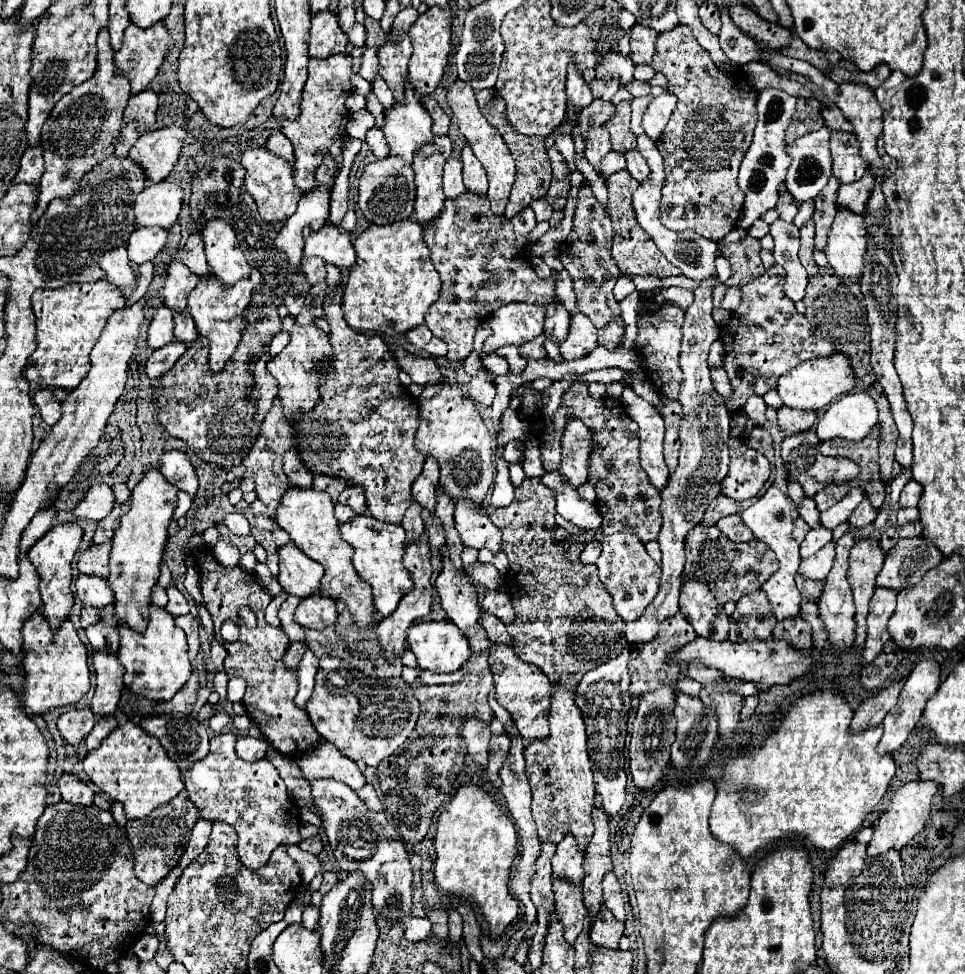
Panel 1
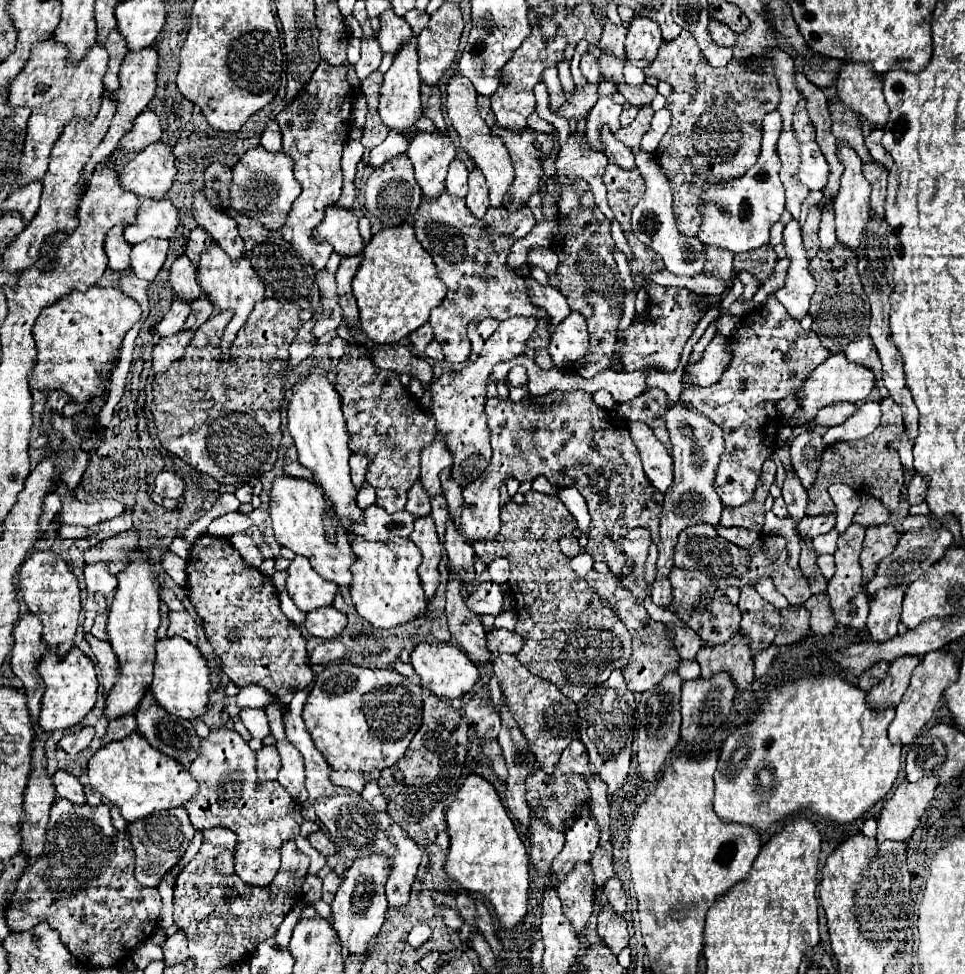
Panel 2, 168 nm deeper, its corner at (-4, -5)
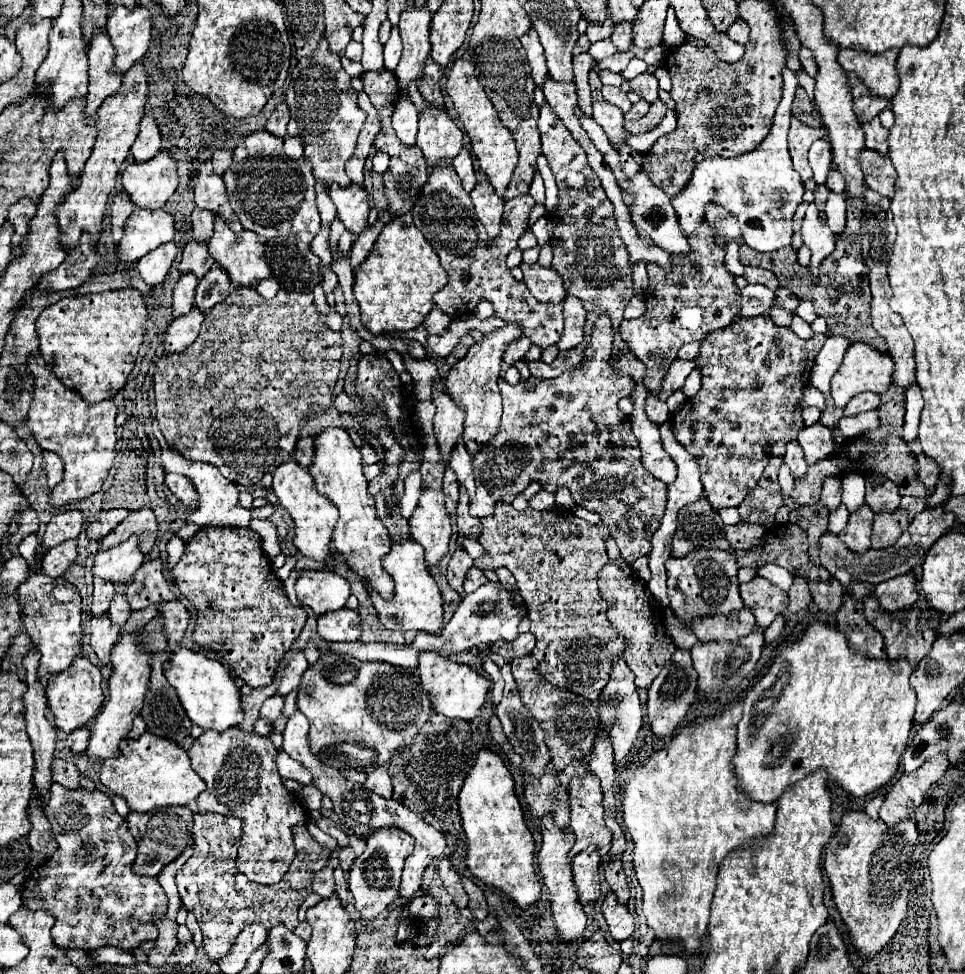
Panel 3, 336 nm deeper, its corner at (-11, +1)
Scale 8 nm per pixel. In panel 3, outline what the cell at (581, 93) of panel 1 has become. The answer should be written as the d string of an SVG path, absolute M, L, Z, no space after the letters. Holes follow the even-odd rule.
M608 38L608 40L600 40L600 42L594 42L588 50L588 54L594 58L594 60L604 60L608 56L612 56L616 52L616 46L614 42Z

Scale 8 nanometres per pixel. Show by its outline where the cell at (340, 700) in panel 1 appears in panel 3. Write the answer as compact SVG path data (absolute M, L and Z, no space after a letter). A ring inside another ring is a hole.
M322 654L300 680L298 710L310 720L310 752L322 762L338 770L366 770L368 766L382 766L404 746L412 742L418 730L430 718L428 694L412 670L392 666L388 662L360 662L348 654Z

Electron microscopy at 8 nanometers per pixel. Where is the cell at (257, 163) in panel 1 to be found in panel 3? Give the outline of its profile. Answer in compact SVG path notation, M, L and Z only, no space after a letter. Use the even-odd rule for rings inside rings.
M258 130L236 146L232 166L222 178L240 224L256 232L262 242L266 242L266 238L294 236L298 232L318 234L320 214L314 200L314 176L312 166L304 160L300 140L290 136L276 138L266 130Z

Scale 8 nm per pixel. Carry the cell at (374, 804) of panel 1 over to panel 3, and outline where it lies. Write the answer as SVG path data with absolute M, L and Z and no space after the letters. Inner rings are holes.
M376 766L368 772L366 788L370 788L372 792L376 792L384 798L392 798L392 782L390 782L390 776L384 766Z

